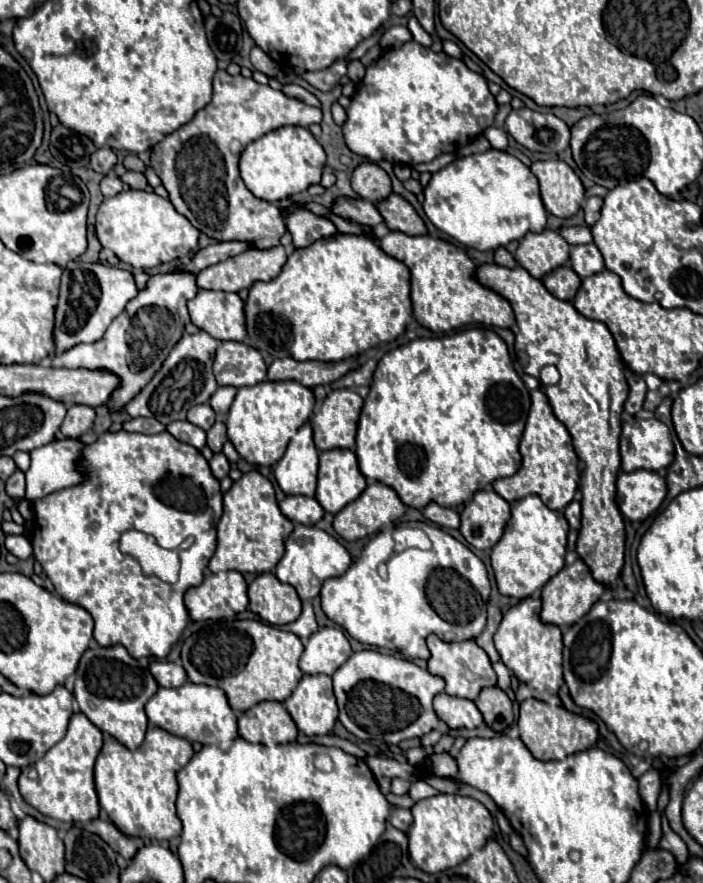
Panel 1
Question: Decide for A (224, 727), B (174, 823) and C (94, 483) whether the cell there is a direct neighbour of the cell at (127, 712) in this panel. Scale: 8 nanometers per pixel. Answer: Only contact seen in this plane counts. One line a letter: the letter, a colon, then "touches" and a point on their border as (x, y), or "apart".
A: touches (145, 705)
B: touches (124, 744)
C: touches (123, 646)

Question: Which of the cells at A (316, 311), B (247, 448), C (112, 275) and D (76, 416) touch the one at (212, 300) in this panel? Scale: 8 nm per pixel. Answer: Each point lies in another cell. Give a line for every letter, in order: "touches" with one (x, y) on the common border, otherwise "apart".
A: touches (244, 321)
B: apart
C: apart
D: apart

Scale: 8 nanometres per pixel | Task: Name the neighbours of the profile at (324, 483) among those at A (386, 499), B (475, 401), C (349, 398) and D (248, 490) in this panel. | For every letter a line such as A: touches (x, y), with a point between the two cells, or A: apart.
A: touches (353, 500)
B: touches (358, 465)
C: touches (337, 447)
D: apart

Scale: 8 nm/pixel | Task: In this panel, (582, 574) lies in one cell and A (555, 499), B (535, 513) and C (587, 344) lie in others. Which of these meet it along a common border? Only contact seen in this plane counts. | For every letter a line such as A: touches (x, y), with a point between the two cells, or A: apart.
A: apart
B: touches (551, 577)
C: touches (591, 571)

